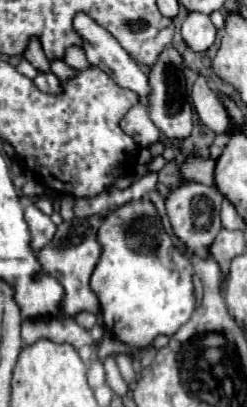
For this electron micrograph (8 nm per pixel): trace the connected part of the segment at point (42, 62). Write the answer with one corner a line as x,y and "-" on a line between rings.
31,37
29,45
27,45
27,51
23,53
23,57
39,71
49,71
49,61
43,53
43,47
41,47
41,41
37,37

